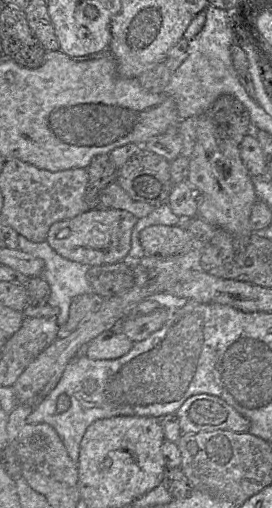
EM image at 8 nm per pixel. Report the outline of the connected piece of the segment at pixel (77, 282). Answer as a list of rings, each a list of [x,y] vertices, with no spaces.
[[[18,234],[18,248],[44,261],[42,276],[50,286],[48,303],[58,309],[57,324],[62,326],[69,316],[71,301],[81,294],[93,293],[86,278],[89,266],[59,255],[48,243],[33,242]]]

